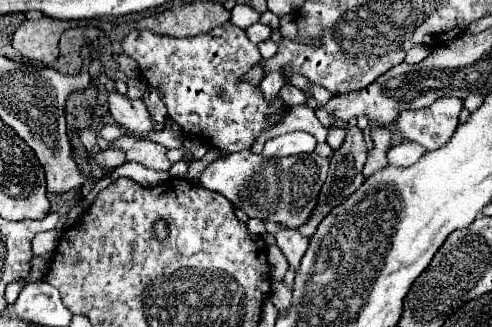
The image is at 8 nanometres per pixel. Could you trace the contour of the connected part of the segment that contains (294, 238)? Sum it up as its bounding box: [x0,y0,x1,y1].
[274,225,308,269]

